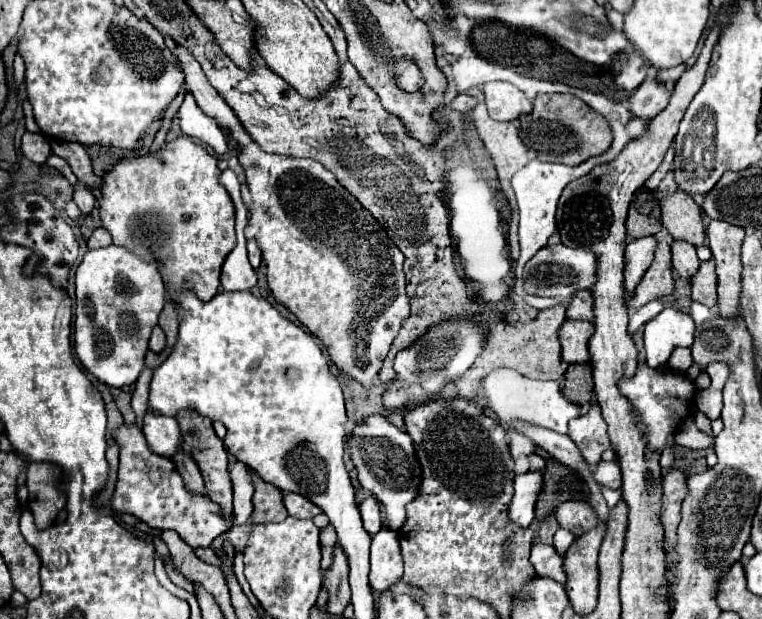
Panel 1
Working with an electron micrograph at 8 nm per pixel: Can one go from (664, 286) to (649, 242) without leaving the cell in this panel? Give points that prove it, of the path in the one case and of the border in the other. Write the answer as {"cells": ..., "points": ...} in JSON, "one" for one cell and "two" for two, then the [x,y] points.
{"cells":"two","points":[[629,297],[635,294],[635,287],[638,286],[640,280],[642,280],[643,275],[646,273],[646,270],[650,268],[655,256],[657,242]]}

